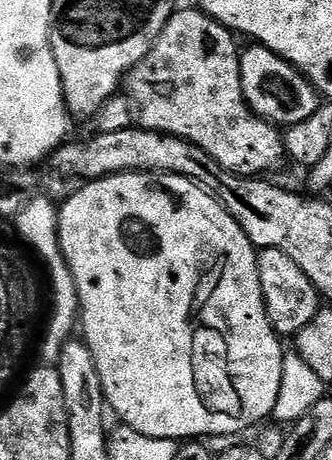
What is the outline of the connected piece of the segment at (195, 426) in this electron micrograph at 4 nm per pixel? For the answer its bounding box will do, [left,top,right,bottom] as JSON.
[58,171,278,441]

